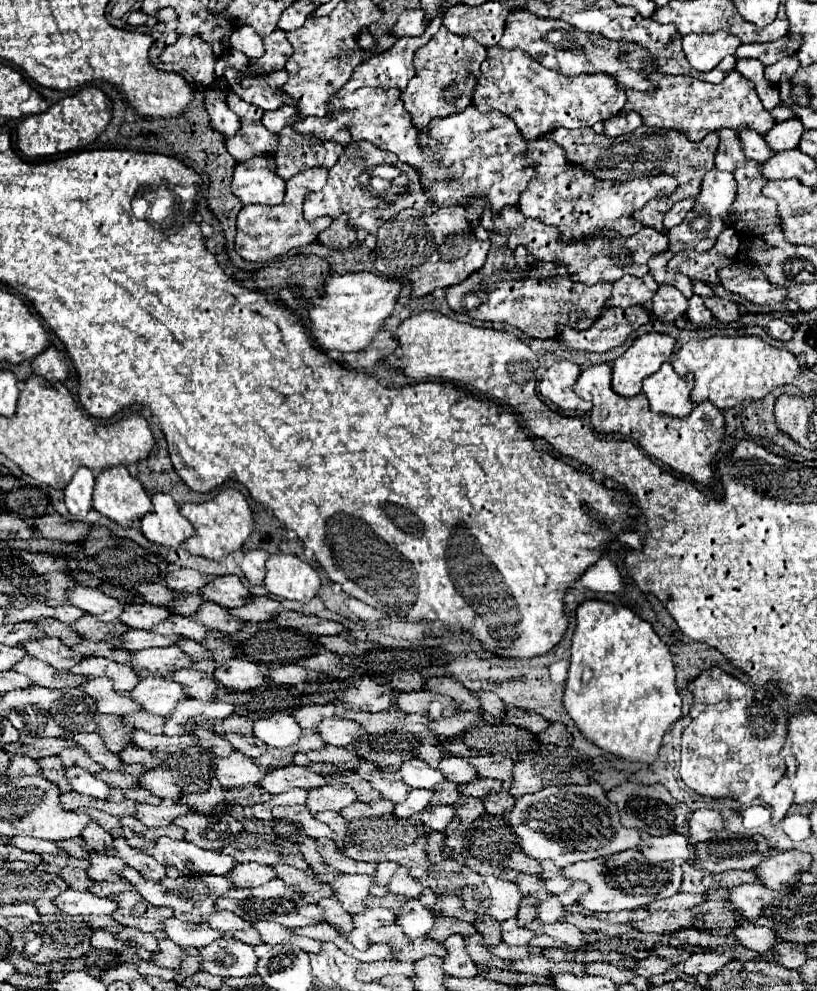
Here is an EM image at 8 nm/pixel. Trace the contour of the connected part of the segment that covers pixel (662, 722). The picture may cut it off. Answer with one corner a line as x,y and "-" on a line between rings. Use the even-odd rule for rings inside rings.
587,600
583,604
579,604
579,608
575,610
577,614
577,626
573,632
573,646
571,646
571,666
569,666
569,676
565,680
565,696
563,696
563,704
569,712
569,716
575,720
575,724
579,726
579,730
591,740
595,742
599,748
619,756
619,758
627,758
627,760
635,760
635,762
647,762
651,764
657,758
663,734
671,728
671,724
675,720
681,718
681,696
677,692
675,686
675,666
671,660
671,652
669,646
657,636
657,632
653,630
653,626
649,622
645,622
643,618
639,618
631,608
621,606
621,604
609,604
609,602
599,602
599,600

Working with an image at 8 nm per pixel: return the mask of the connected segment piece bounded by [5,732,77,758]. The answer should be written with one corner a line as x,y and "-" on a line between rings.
21,733
20,739
13,744
7,744
5,750
9,754
25,754
29,758
45,758
45,756
55,756
65,748
77,748
73,740
67,738
39,738
39,736
25,735

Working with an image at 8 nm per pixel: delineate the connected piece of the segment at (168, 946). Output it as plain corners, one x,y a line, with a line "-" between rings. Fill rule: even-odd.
165,938
165,940
159,940
159,952
151,960
159,966
177,968
185,956
187,956
187,952
183,948
177,948
177,944
173,940

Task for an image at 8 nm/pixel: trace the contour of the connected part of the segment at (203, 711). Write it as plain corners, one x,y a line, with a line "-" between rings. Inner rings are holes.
189,698
185,704
177,706
177,712
173,712
165,724
165,734
187,734
193,726
205,726
215,720
229,718
235,712
235,704
227,702
203,702

